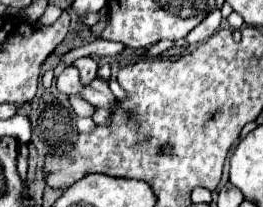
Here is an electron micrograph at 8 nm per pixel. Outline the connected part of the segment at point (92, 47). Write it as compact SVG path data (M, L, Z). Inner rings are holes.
M93 39L89 43L81 45L79 49L73 49L71 53L63 55L61 63L71 65L75 59L85 57L85 55L117 55L117 53L121 53L121 49L123 49L121 43L109 43L109 41L103 41L103 39Z

